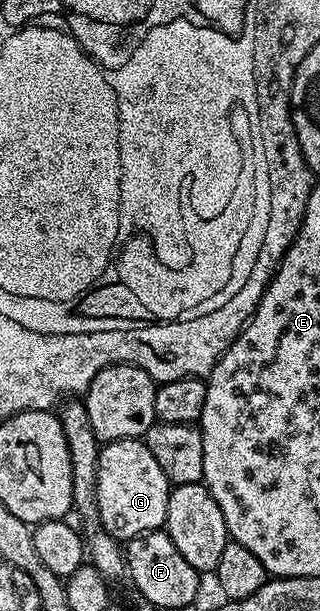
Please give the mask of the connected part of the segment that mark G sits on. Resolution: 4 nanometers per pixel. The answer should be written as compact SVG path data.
M127 438L117 442L106 442L101 445L98 456L98 492L96 493L96 507L100 522L110 536L118 540L136 538L140 534L147 534L149 530L159 530L166 520L170 483L166 472L162 472L162 464L154 460L154 452L139 438Z

